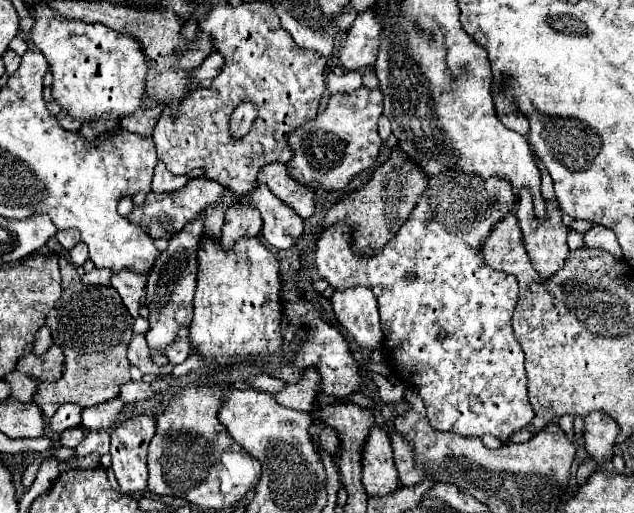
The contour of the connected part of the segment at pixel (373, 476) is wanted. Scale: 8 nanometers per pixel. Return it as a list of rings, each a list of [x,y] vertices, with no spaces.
[[[378,425],[370,427],[370,433],[368,433],[368,437],[364,441],[364,447],[362,447],[362,459],[360,459],[362,461],[362,485],[366,487],[366,493],[370,497],[374,497],[374,495],[388,495],[394,489],[398,489],[398,471],[396,471],[394,461],[392,461],[392,447],[388,443],[374,443],[374,445],[370,445],[370,439],[390,439],[390,437]]]

